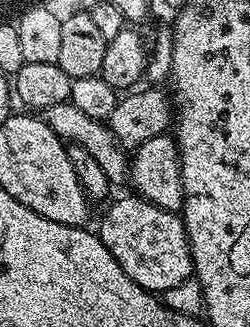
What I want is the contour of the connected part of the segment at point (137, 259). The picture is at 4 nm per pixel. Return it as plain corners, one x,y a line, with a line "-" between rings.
138,194
130,195
121,197
116,204
106,205
107,213
97,227
97,235
105,250
109,250
109,254
117,258
121,270
125,270
125,274
147,292
162,294
172,286
192,279
189,238
182,215
161,210
161,206

